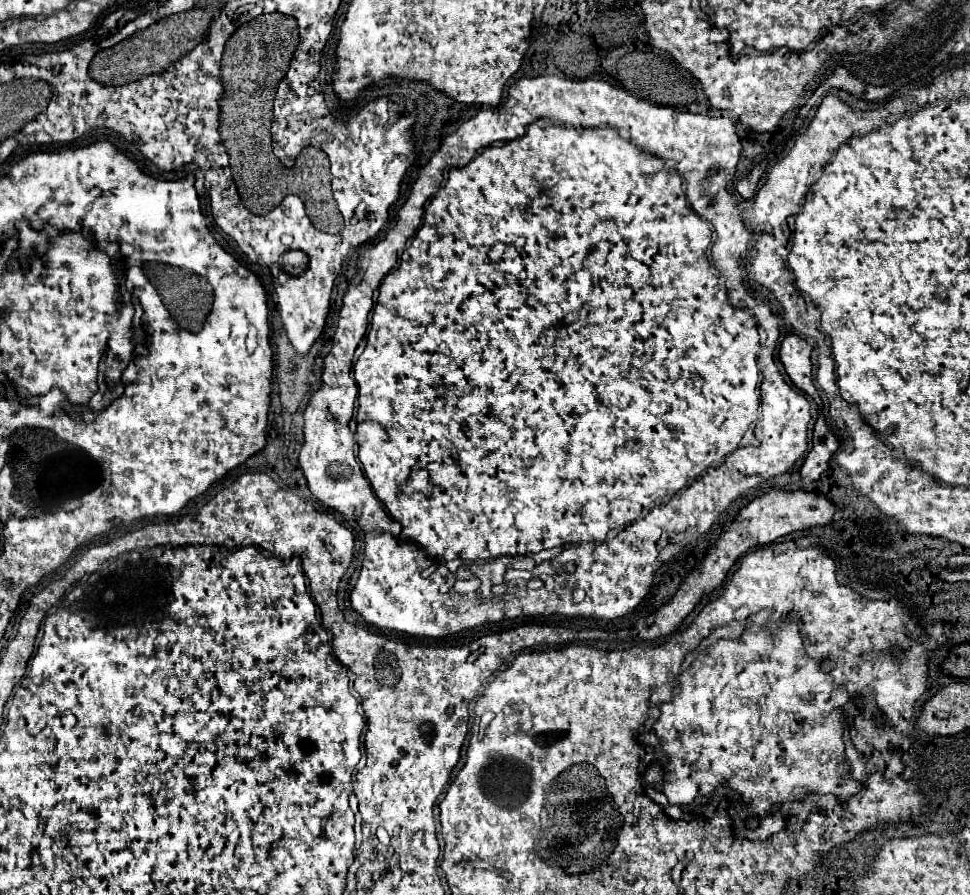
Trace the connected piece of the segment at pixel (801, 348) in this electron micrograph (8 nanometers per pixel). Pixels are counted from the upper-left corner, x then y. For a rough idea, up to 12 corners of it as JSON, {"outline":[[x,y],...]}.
{"outline":[[796,334],[784,337],[780,358],[800,390],[816,399],[812,346]]}

